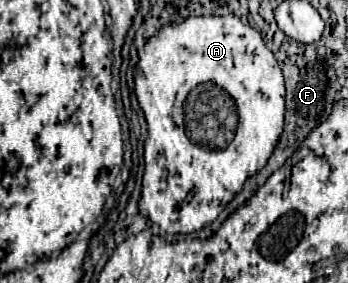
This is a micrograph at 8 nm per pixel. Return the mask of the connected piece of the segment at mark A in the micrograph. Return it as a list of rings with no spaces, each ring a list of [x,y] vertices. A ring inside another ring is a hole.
[[[193,16],[183,24],[163,26],[159,34],[149,38],[149,42],[139,50],[139,58],[141,60],[135,68],[135,94],[149,126],[139,210],[165,232],[189,234],[211,224],[225,204],[243,188],[247,176],[267,164],[283,130],[283,114],[286,112],[283,74],[273,52],[263,44],[261,34],[235,16]],[[201,82],[221,86],[235,102],[231,102],[229,116],[225,120],[217,120],[213,140],[189,142],[183,128],[183,102]]]

